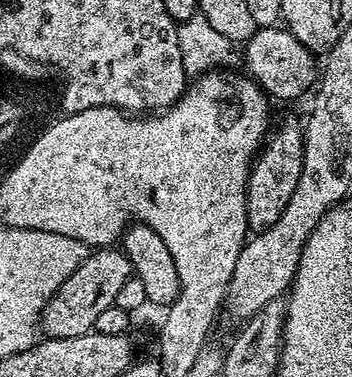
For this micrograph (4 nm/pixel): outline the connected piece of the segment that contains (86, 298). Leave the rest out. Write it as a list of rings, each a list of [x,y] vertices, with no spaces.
[[[101,246],[90,251],[67,282],[63,282],[63,286],[59,286],[59,290],[55,290],[53,297],[45,303],[40,322],[44,335],[49,338],[79,338],[94,331],[95,318],[115,304],[123,282],[133,276],[131,262],[120,247]]]

